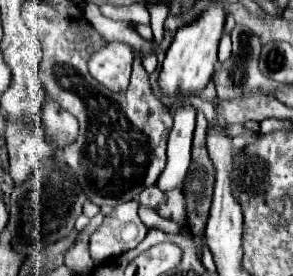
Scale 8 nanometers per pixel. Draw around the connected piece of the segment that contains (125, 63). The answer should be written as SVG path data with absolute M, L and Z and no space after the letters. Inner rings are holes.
M109 43L89 59L89 73L111 91L125 91L129 85L133 51L125 43Z

